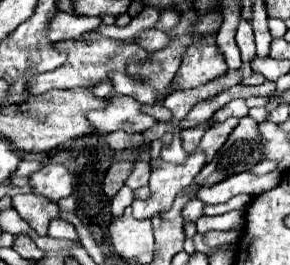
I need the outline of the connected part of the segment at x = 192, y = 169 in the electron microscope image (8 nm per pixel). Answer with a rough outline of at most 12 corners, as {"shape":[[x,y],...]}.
{"shape":[[195,153],[183,165],[157,159],[151,197],[133,201],[135,219],[163,215],[205,163]]}

